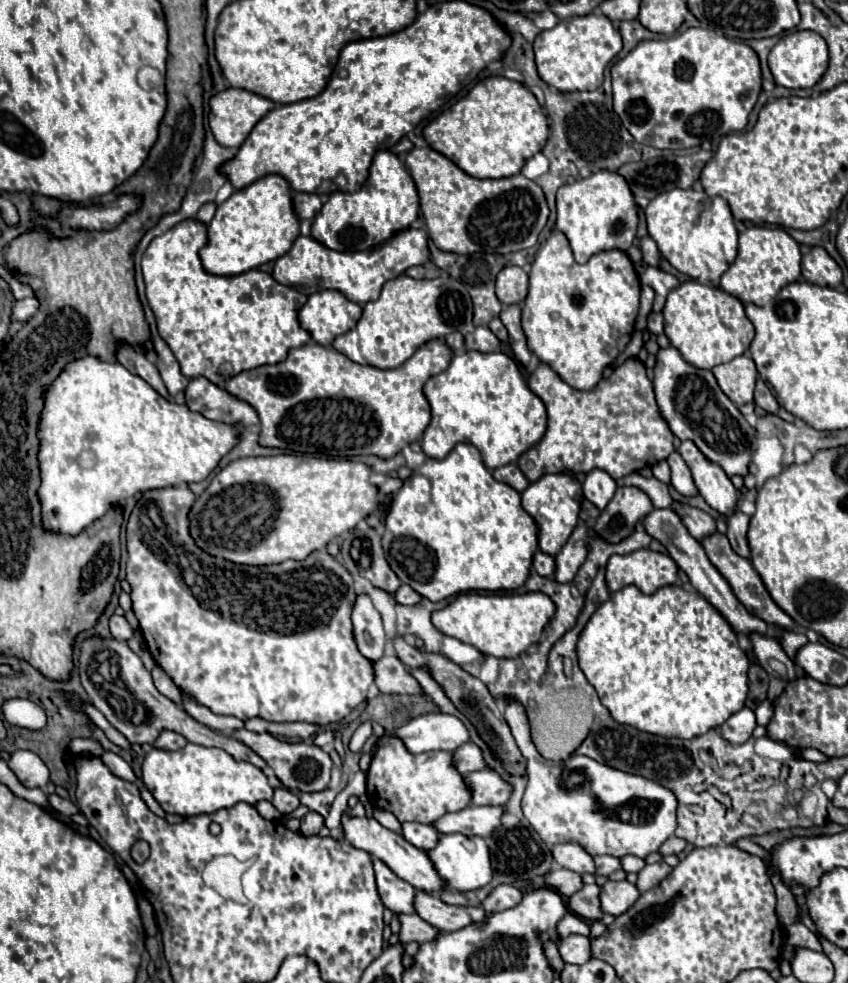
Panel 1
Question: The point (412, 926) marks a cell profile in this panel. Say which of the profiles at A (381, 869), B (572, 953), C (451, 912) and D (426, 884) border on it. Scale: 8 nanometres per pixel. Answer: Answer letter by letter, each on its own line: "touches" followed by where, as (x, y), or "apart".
A: touches (405, 913)
B: apart
C: touches (426, 921)
D: apart

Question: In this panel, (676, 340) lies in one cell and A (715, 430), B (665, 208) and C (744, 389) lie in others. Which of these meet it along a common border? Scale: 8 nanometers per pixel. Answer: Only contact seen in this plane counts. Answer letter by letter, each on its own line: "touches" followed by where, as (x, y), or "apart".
A: touches (687, 361)
B: touches (704, 282)
C: touches (726, 361)

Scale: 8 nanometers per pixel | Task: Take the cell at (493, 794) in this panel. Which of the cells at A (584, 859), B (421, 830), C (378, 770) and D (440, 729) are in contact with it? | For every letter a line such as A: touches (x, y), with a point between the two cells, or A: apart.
A: apart
B: apart
C: touches (467, 788)
D: apart

